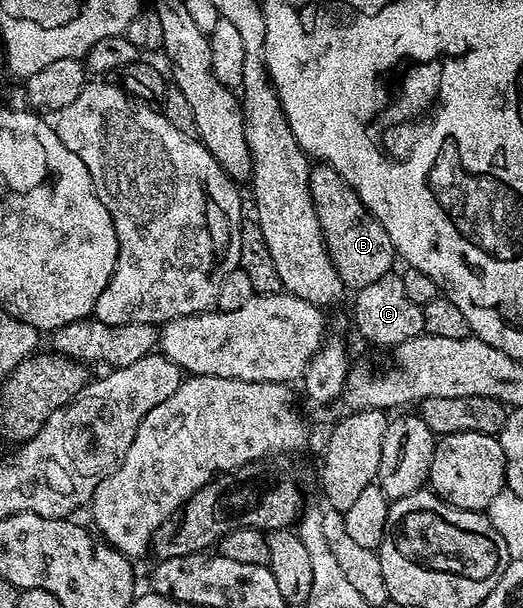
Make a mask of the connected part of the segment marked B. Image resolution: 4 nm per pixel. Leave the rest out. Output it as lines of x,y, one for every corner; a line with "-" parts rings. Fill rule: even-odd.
326,165
312,166
309,193
313,197
313,209
317,211
327,252
344,288
357,292
394,268
391,266
397,263
397,256
393,241
389,241
389,233
385,233
385,229
367,212
361,197
357,197
355,190
334,169

